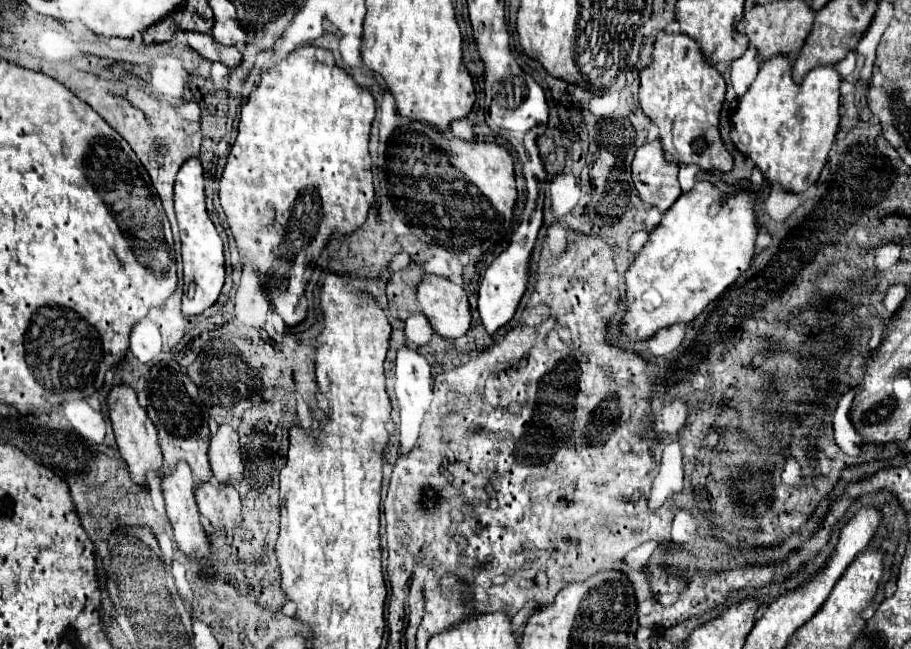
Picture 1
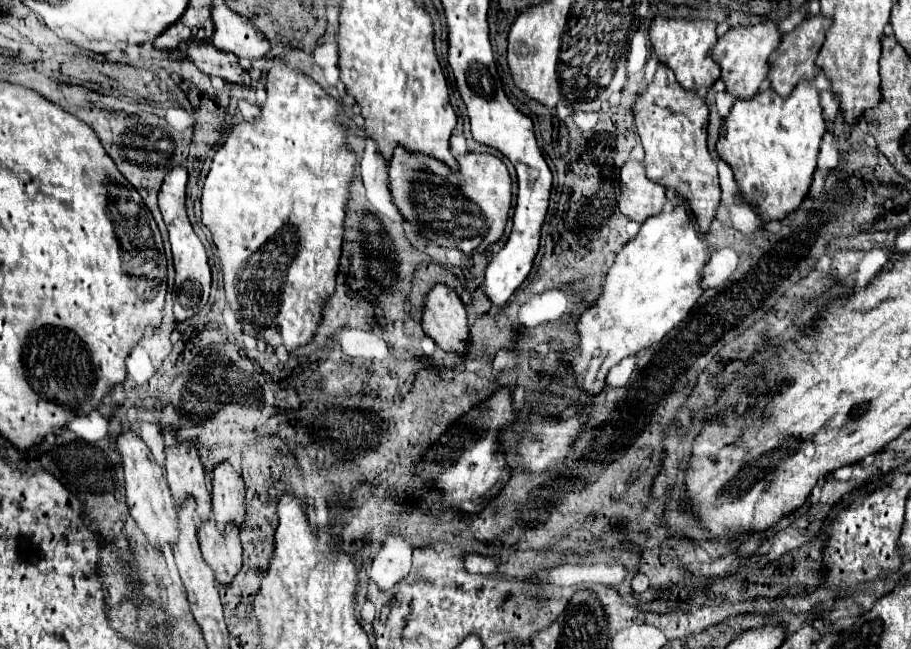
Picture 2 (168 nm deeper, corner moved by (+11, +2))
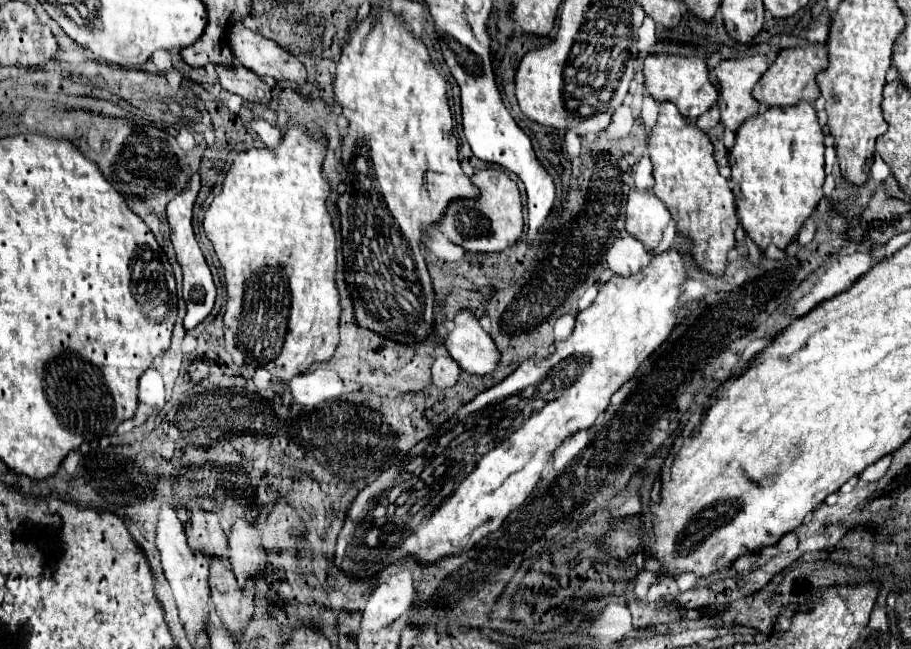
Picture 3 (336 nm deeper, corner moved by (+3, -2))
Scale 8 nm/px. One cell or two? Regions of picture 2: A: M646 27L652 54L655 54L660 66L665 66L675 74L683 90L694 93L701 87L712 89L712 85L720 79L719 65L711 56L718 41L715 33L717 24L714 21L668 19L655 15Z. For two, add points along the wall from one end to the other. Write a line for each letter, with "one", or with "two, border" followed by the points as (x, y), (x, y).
A: one

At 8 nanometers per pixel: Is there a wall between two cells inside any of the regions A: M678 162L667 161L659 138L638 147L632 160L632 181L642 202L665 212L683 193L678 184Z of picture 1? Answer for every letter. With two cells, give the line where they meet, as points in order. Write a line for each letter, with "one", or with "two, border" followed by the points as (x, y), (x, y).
A: one

